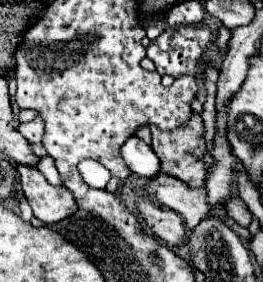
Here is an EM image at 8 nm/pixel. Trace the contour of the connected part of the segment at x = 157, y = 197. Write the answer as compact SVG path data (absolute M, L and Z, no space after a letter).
M159 173L147 179L143 189L147 189L149 199L157 201L163 207L177 211L185 219L185 225L189 229L193 229L209 213L205 187L191 189L167 173Z

